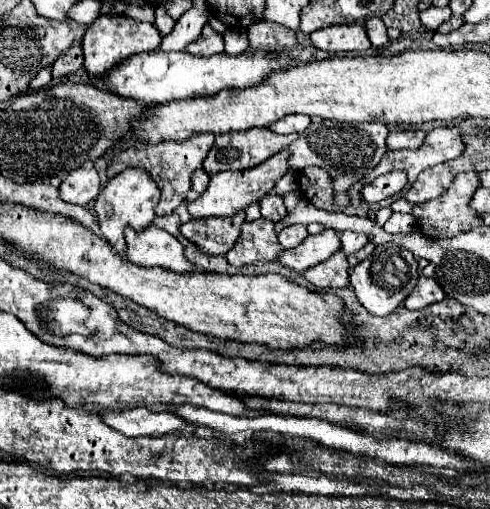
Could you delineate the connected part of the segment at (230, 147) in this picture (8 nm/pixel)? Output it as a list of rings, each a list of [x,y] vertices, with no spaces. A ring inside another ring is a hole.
[[[249,129],[249,133],[227,133],[221,137],[221,149],[219,149],[219,137],[215,139],[213,149],[209,151],[203,169],[213,175],[219,171],[243,171],[251,169],[271,155],[279,153],[285,145],[293,143],[299,135],[279,135],[269,129]],[[219,155],[223,165],[219,165]]]

